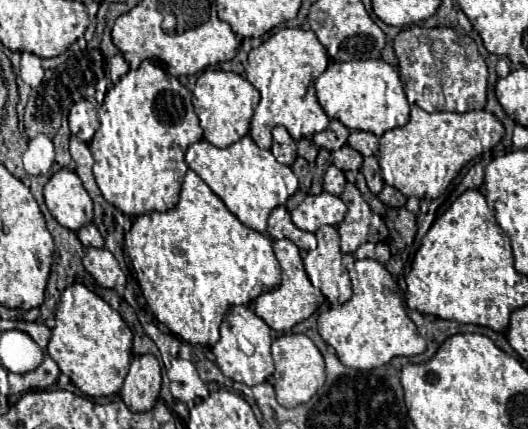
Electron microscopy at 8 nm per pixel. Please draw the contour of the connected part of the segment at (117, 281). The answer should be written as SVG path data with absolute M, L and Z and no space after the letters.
M88 248L82 260L84 268L96 278L96 282L104 288L120 288L126 284L126 276L120 270L116 258L106 248Z

